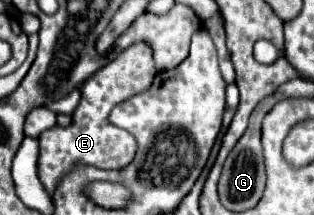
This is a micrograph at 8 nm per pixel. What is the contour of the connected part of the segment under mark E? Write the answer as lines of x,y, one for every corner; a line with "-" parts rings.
134,42
126,50
122,50
114,60
110,60
104,68
94,72
80,86
80,104
72,114
70,126
52,126
44,134
40,134
40,156
38,156
38,176
48,194
52,196
60,178
68,176
68,172
78,164
92,164
94,168
120,168
126,166
136,154
136,140
122,128
110,124
108,116
116,102
124,102
132,94
144,92
154,80
154,56
152,46
148,42

